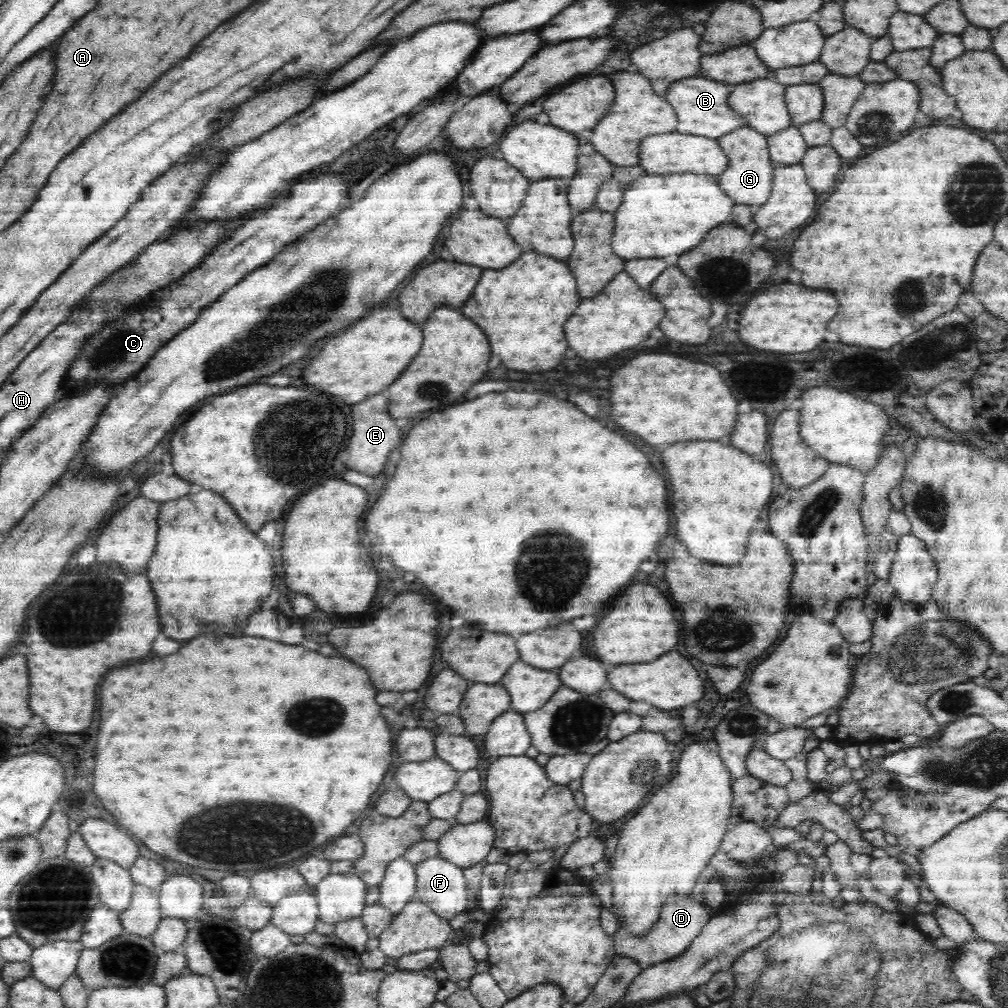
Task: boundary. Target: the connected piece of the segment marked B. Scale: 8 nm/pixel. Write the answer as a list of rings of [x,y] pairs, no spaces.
[[[698,75],[682,78],[680,82],[672,82],[666,90],[665,98],[676,111],[677,130],[682,134],[718,139],[732,130],[744,127],[744,117],[728,105],[728,96],[732,88],[733,85],[704,76],[698,78]]]

